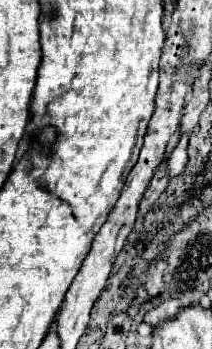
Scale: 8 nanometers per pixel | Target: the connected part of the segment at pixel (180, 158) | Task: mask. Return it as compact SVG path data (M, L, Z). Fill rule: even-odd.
M182 135L178 147L172 151L170 159L168 159L168 175L176 177L184 171L186 163L188 163L188 155L186 155L186 145L188 145L188 135Z

